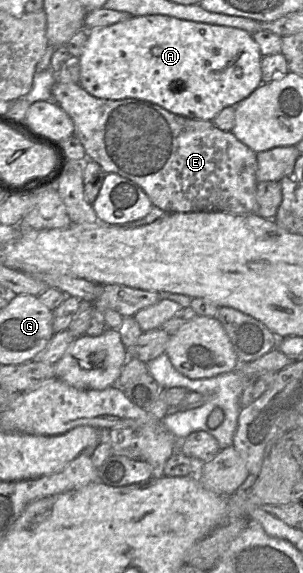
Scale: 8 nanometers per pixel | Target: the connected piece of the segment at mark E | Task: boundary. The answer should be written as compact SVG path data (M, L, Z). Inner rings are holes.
M58 83L52 88L52 99L72 118L74 122L74 136L82 143L88 158L97 162L103 171L123 176L147 194L152 204L165 213L221 211L230 214L256 214L256 153L240 142L231 131L217 128L212 121L194 120L171 113L161 106L134 98L122 100L107 100L92 96L79 83Z

